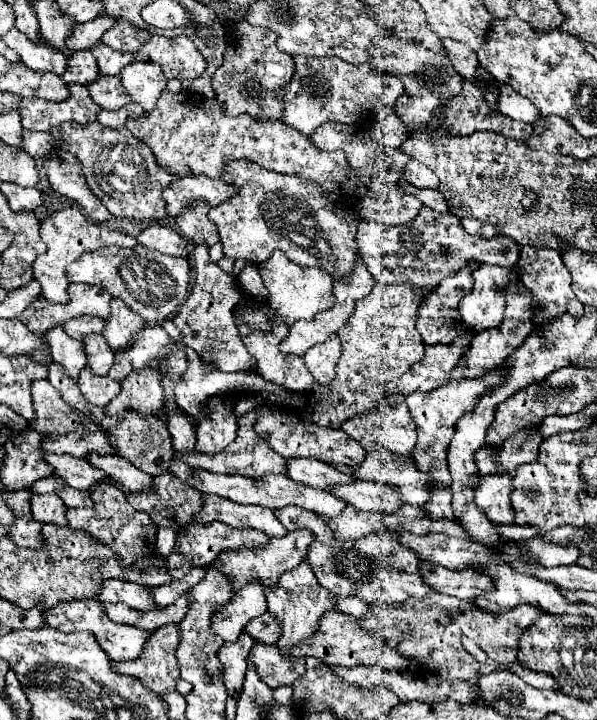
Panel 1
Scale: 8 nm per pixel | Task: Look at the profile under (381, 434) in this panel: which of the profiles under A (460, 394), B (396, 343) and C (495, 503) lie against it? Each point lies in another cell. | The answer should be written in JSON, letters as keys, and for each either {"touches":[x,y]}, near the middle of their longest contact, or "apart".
{"A":{"touches":[413,423]},"B":{"touches":[361,412]},"C":"apart"}

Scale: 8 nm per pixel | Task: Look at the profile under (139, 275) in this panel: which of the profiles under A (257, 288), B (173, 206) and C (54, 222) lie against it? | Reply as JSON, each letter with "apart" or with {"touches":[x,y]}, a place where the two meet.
{"A":"apart","B":"apart","C":{"touches":[103,247]}}

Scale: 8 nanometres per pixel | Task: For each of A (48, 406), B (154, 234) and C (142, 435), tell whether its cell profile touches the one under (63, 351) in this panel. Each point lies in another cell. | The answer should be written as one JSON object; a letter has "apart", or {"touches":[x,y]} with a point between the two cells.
{"A":"apart","B":"apart","C":{"touches":[64,368]}}

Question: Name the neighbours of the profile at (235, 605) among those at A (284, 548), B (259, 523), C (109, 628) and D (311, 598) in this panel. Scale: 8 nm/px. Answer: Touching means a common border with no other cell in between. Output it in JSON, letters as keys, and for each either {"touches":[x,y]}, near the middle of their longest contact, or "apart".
{"A":{"touches":[253,581]},"B":"apart","C":"apart","D":{"touches":[265,599]}}

